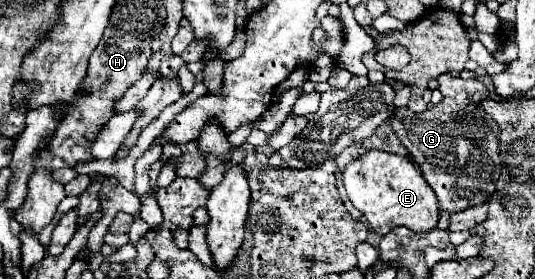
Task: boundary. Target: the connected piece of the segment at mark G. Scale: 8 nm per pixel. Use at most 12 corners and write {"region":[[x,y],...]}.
{"region":[[440,75],[442,103],[392,127],[456,213],[500,177],[480,81]]}

